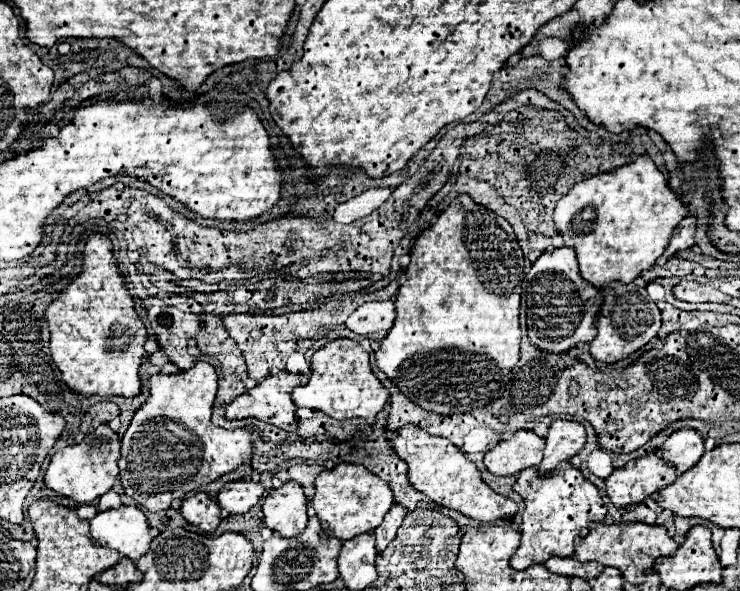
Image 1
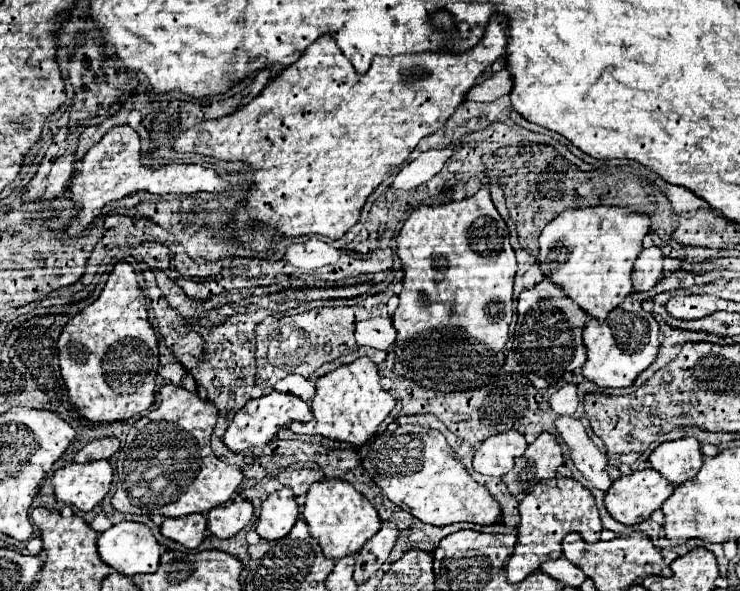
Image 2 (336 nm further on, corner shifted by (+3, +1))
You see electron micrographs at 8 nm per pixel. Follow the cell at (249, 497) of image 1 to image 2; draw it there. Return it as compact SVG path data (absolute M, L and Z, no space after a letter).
M235 499L207 513L207 529L219 537L229 539L241 531L253 517L253 505L247 499Z

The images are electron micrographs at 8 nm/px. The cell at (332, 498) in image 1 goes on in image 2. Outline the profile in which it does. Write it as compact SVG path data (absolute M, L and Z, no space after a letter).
M323 479L313 483L303 505L303 517L309 525L311 535L319 541L325 557L341 559L345 555L357 553L365 541L369 541L381 525L377 509L347 481L343 479Z

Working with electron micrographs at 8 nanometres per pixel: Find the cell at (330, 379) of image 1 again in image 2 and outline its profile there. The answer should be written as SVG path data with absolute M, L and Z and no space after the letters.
M359 357L353 363L341 365L335 371L319 377L315 381L315 389L317 393L309 403L313 409L313 419L307 423L293 421L289 427L295 433L323 435L329 439L347 441L351 445L363 445L395 407L395 399L387 391L383 391L377 365L369 357Z

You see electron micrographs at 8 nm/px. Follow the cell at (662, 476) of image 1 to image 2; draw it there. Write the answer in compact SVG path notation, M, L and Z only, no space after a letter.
M643 469L643 471L633 471L627 477L619 477L617 481L613 481L613 485L609 487L607 495L605 495L605 507L609 511L609 515L613 519L617 519L623 525L635 525L641 523L645 519L649 519L649 515L659 509L673 493L673 485L657 471L653 469Z

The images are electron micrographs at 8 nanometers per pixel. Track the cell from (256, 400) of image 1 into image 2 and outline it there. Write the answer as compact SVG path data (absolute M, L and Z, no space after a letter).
M271 391L259 399L249 399L245 403L243 409L239 409L229 425L229 429L223 435L223 443L231 449L231 451L243 451L247 447L257 447L257 445L265 445L267 441L271 441L277 431L285 425L289 425L291 421L309 421L313 419L313 411L311 407L301 399L295 397L291 393L279 393L279 391Z

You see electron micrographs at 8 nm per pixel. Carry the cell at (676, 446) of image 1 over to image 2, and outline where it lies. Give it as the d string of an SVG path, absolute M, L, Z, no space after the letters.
M683 437L677 441L661 443L649 455L649 463L665 479L679 485L695 477L703 463L701 445L695 437Z

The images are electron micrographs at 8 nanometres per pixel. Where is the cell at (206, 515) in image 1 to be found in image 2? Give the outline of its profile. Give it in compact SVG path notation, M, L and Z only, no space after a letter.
M201 513L185 515L185 517L167 517L161 525L161 533L187 549L195 549L205 539L207 519Z

